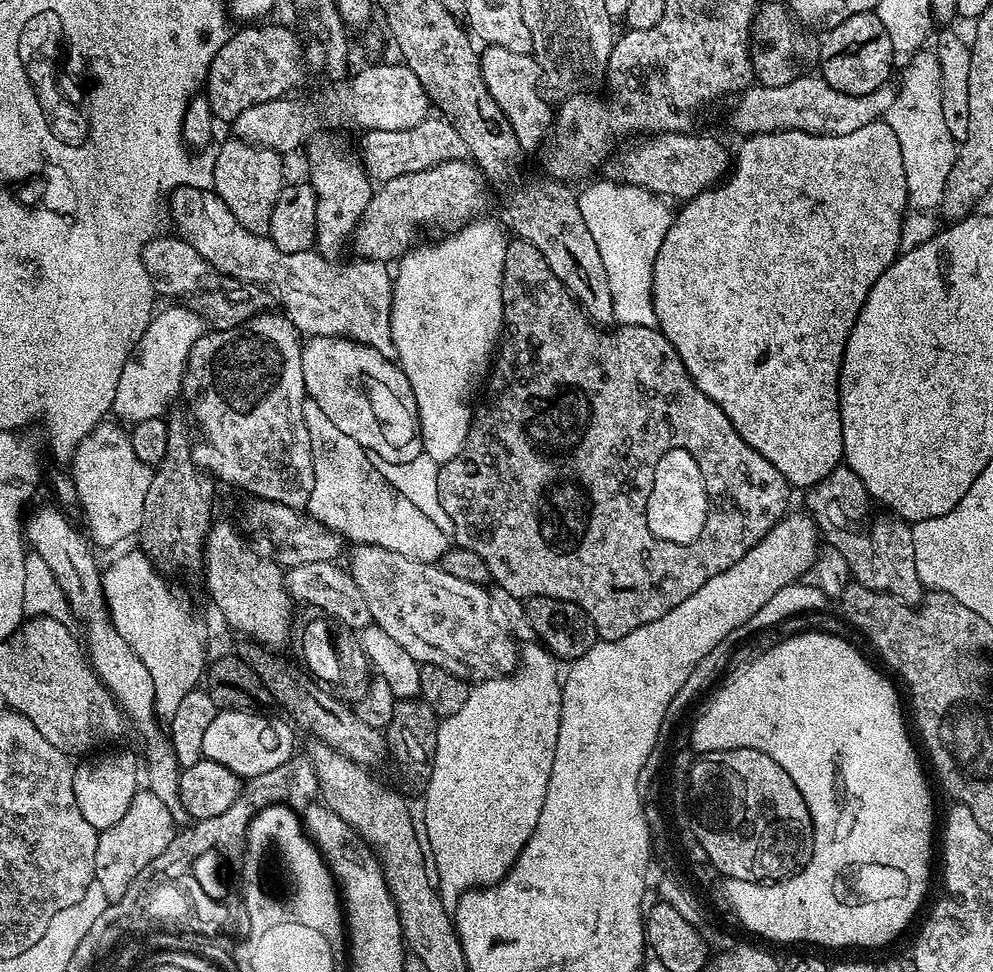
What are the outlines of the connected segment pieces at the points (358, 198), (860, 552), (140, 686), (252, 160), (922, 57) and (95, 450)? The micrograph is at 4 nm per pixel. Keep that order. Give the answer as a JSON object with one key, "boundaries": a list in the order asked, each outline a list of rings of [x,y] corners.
{"boundaries":[[[[317,134],[308,141],[308,168],[312,171],[310,183],[316,191],[316,242],[315,251],[326,259],[336,262],[341,259],[340,251],[349,243],[352,231],[362,218],[362,210],[370,206],[370,198],[374,191],[364,164],[355,151],[348,149],[344,140],[336,136]]],[[[837,466],[826,478],[807,489],[807,515],[816,522],[817,529],[826,539],[826,544],[838,550],[849,564],[851,579],[864,588],[897,596],[906,604],[921,603],[926,589],[920,583],[914,566],[914,538],[912,524],[895,514],[872,516],[864,520],[874,507],[866,486],[858,474],[847,466]]],[[[59,507],[40,508],[32,517],[27,517],[23,525],[22,532],[26,537],[26,544],[29,549],[56,576],[58,586],[64,592],[64,597],[68,599],[68,607],[71,615],[77,616],[84,623],[84,632],[88,635],[86,640],[86,655],[91,666],[96,671],[96,675],[104,687],[112,693],[117,705],[125,717],[128,716],[136,723],[136,728],[140,731],[140,736],[144,739],[143,759],[148,759],[148,784],[147,791],[158,794],[158,798],[170,810],[170,814],[178,822],[185,819],[184,807],[178,794],[178,782],[180,781],[181,766],[176,761],[176,755],[172,745],[165,733],[155,724],[158,720],[156,711],[156,695],[154,694],[154,678],[150,678],[150,670],[130,650],[126,638],[118,634],[118,630],[112,625],[108,615],[108,605],[104,599],[104,581],[102,579],[101,565],[96,565],[96,560],[92,557],[93,545],[89,543],[83,535],[76,533],[76,528],[63,516]]],[[[228,138],[224,145],[217,147],[217,162],[214,163],[214,191],[216,195],[230,206],[230,214],[238,218],[238,222],[246,229],[259,236],[265,235],[270,226],[270,214],[274,214],[274,202],[278,202],[278,194],[283,190],[285,157],[269,148],[259,148],[235,138]]],[[[920,50],[908,61],[900,84],[896,88],[894,106],[883,118],[883,123],[894,130],[898,146],[902,146],[902,166],[906,170],[908,202],[913,209],[939,209],[942,194],[946,190],[946,178],[956,161],[958,143],[946,128],[942,114],[942,86],[939,64],[931,51]]],[[[102,422],[72,453],[70,475],[79,496],[78,508],[84,511],[88,523],[87,535],[93,545],[112,548],[123,540],[137,535],[142,526],[142,502],[146,502],[146,490],[150,486],[152,468],[134,454],[130,438],[119,423]]]]}

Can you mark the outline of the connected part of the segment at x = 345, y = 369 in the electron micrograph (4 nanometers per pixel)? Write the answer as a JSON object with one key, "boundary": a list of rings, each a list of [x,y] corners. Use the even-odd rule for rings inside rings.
{"boundary":[[[313,336],[303,341],[302,382],[307,399],[318,402],[318,407],[326,413],[326,418],[342,430],[342,434],[350,434],[377,461],[385,460],[388,464],[402,466],[410,459],[422,453],[420,446],[420,415],[414,402],[414,390],[410,390],[410,382],[395,359],[378,354],[365,344],[359,344],[347,336]]]}

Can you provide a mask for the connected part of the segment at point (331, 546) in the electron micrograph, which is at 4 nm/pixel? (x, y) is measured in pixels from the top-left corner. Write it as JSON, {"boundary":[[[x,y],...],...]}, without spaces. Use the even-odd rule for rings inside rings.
{"boundary":[[[248,498],[245,501],[240,508],[240,520],[238,519],[241,533],[258,555],[273,560],[281,568],[287,570],[294,566],[302,566],[305,562],[336,562],[341,559],[340,555],[345,555],[344,537],[322,526],[322,522],[305,514],[301,509],[291,508],[273,500]]]}

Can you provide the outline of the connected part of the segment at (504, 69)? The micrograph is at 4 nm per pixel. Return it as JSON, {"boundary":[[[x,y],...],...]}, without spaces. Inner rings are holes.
{"boundary":[[[497,44],[485,47],[479,53],[479,58],[482,78],[486,82],[486,90],[490,90],[490,98],[498,102],[498,110],[502,110],[510,126],[514,126],[514,134],[521,148],[525,153],[532,154],[536,147],[537,151],[549,139],[554,123],[553,105],[548,105],[540,93],[540,63],[531,54],[514,54],[514,50],[506,50]]]}

